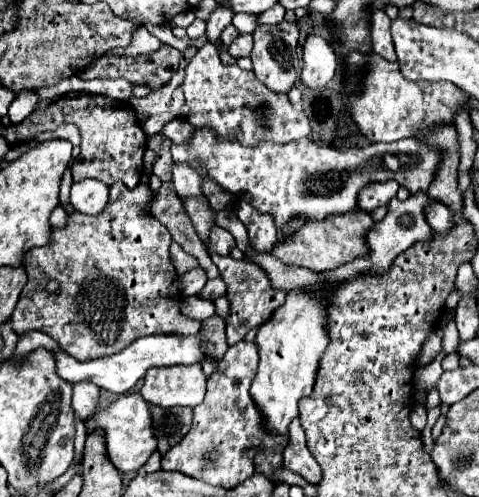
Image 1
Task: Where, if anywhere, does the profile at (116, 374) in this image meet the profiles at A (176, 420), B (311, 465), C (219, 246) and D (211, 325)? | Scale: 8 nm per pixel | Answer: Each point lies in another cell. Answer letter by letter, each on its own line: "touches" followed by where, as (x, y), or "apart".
A: apart
B: apart
C: apart
D: touches (204, 342)

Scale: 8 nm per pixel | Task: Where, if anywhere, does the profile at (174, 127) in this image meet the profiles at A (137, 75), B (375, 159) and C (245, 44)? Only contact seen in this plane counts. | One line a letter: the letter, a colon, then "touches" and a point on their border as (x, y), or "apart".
A: apart
B: touches (188, 143)
C: apart

